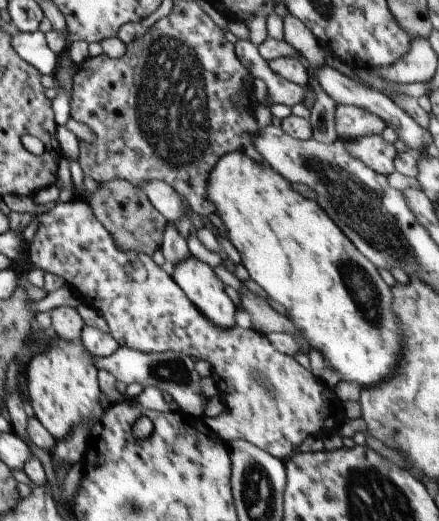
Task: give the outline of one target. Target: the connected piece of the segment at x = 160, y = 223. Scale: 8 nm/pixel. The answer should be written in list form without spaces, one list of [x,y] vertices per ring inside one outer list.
[[[116,178],[97,184],[96,191],[86,193],[96,219],[113,235],[123,250],[152,256],[160,249],[168,220],[152,205],[142,187]]]

